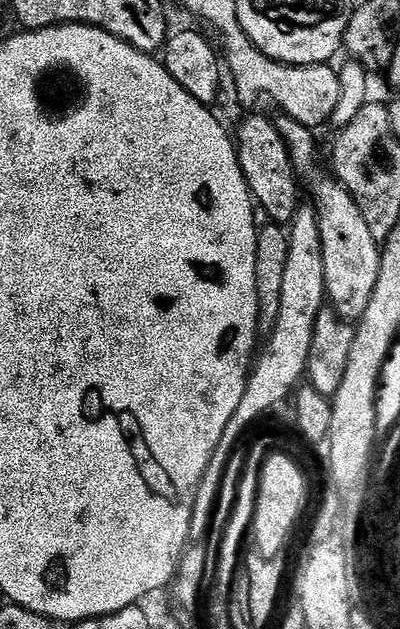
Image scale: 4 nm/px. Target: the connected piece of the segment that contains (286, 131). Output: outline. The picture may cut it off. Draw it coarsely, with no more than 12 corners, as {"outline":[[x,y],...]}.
{"outline":[[280,113],[292,168],[312,186],[327,302],[359,320],[381,244],[351,193],[316,167],[313,128]]}

